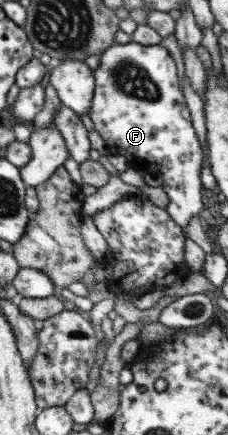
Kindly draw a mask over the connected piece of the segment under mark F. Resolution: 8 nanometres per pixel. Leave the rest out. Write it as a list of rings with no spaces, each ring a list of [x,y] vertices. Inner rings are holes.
[[[131,41],[128,44],[111,45],[100,54],[98,68],[93,71],[93,97],[87,115],[94,125],[93,130],[104,141],[107,154],[124,156],[127,166],[142,175],[156,174],[162,177],[161,188],[168,197],[164,210],[182,230],[189,218],[197,215],[204,207],[204,188],[199,173],[203,152],[190,122],[189,108],[178,89],[174,60],[162,44],[141,45]]]

